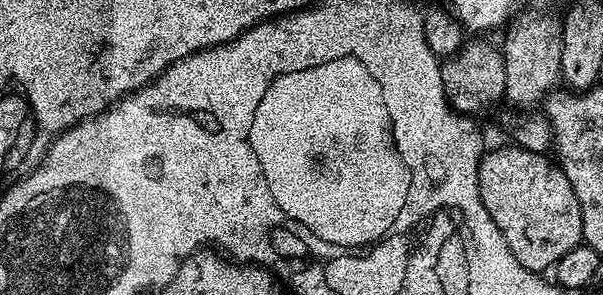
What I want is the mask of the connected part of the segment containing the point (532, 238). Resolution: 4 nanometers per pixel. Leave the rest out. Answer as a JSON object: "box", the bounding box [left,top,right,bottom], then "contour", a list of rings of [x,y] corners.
{"box":[480,145,582,273],"contour":[[[517,145],[498,147],[495,151],[487,150],[480,161],[480,199],[492,213],[492,221],[496,221],[496,229],[504,233],[504,241],[508,241],[508,249],[512,249],[512,257],[524,265],[524,269],[546,273],[554,264],[568,253],[568,249],[577,247],[582,242],[582,218],[580,217],[580,201],[572,189],[572,181],[568,181],[562,168],[549,154],[532,153]]]}

